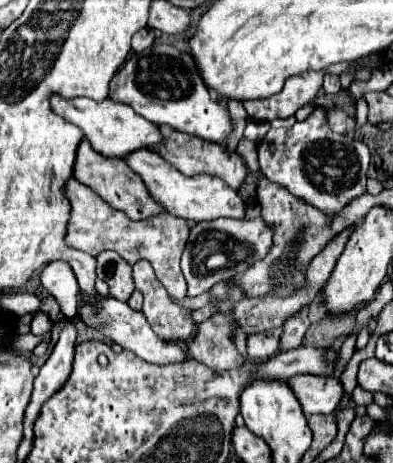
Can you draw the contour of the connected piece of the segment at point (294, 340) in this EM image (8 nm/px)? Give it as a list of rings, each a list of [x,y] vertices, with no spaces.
[[[306,305],[298,315],[292,315],[284,321],[282,335],[280,335],[280,351],[302,347],[308,327],[310,327],[310,319],[308,319],[308,305]]]

